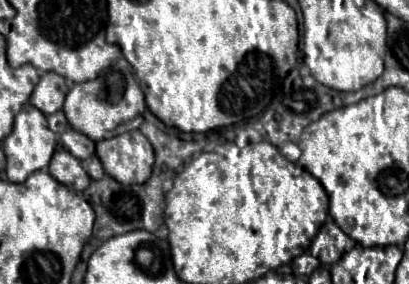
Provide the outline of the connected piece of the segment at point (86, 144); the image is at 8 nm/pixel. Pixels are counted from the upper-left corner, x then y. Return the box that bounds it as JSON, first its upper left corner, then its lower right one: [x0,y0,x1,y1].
[61,129,95,159]

